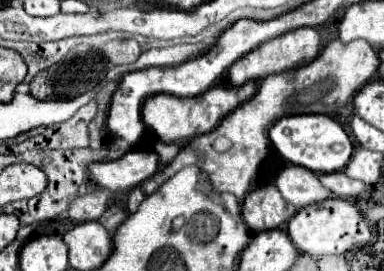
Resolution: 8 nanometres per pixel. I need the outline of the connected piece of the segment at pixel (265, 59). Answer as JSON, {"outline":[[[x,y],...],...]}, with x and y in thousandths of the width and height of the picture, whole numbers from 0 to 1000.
{"outline":[[[781,100],[771,114],[750,114],[740,129],[724,129],[719,144],[703,144],[693,159],[682,159],[677,173],[667,173],[661,188],[641,196],[625,225],[615,225],[599,247],[599,299],[604,314],[625,321],[651,292],[688,292],[708,269],[734,269],[734,262],[755,262],[755,255],[776,255],[786,240],[802,240],[833,188],[833,129],[818,100]]]}

